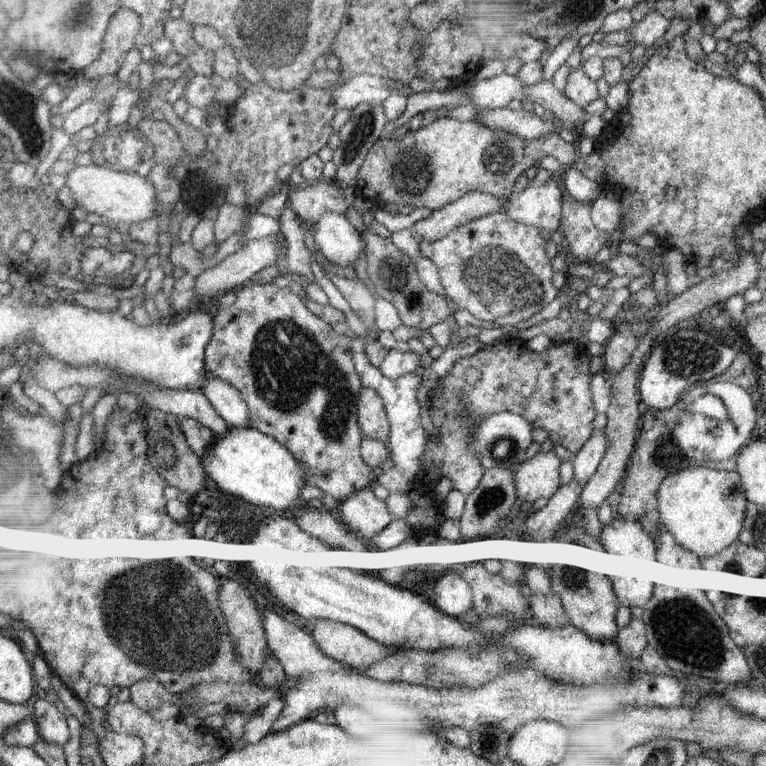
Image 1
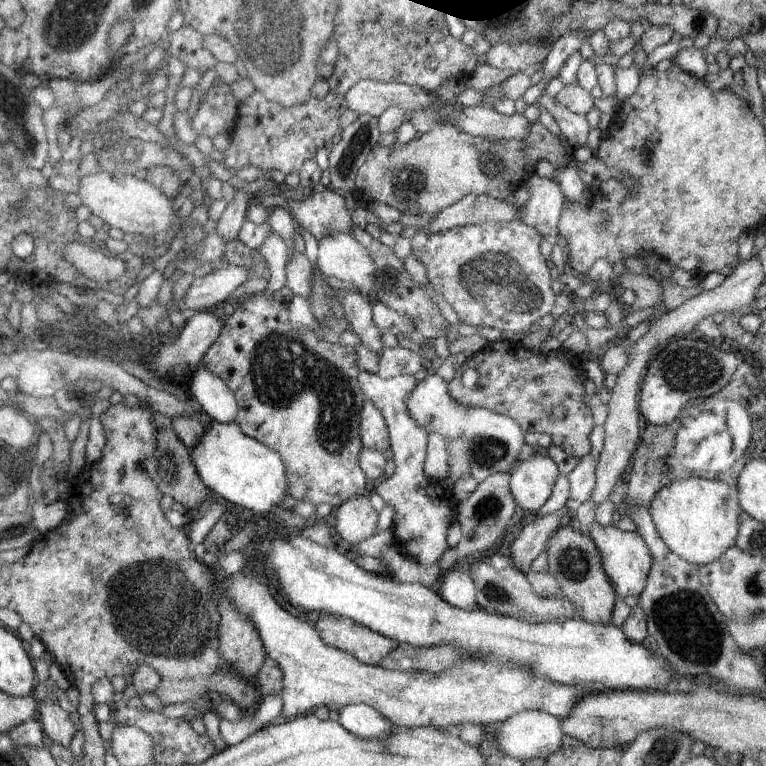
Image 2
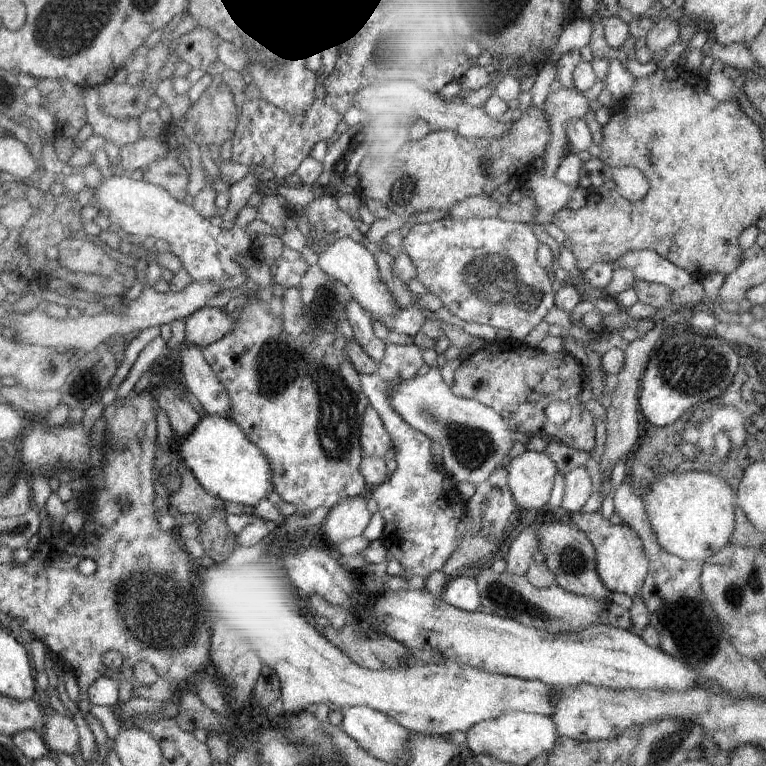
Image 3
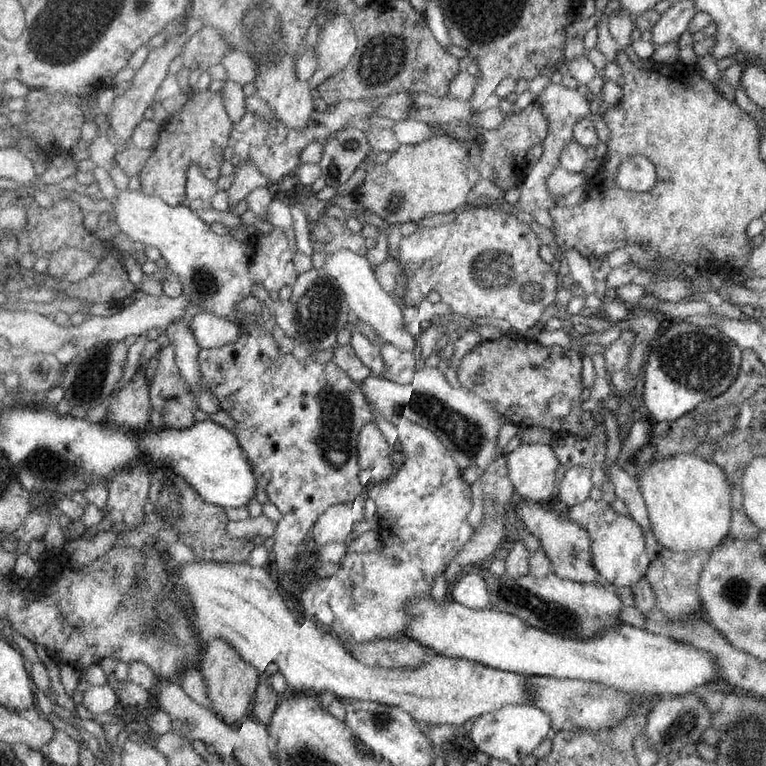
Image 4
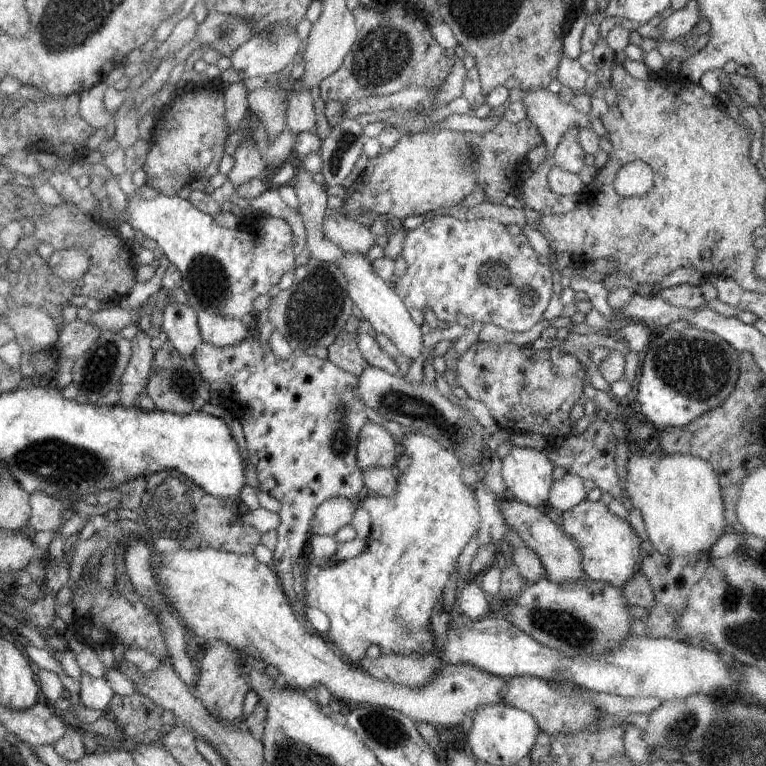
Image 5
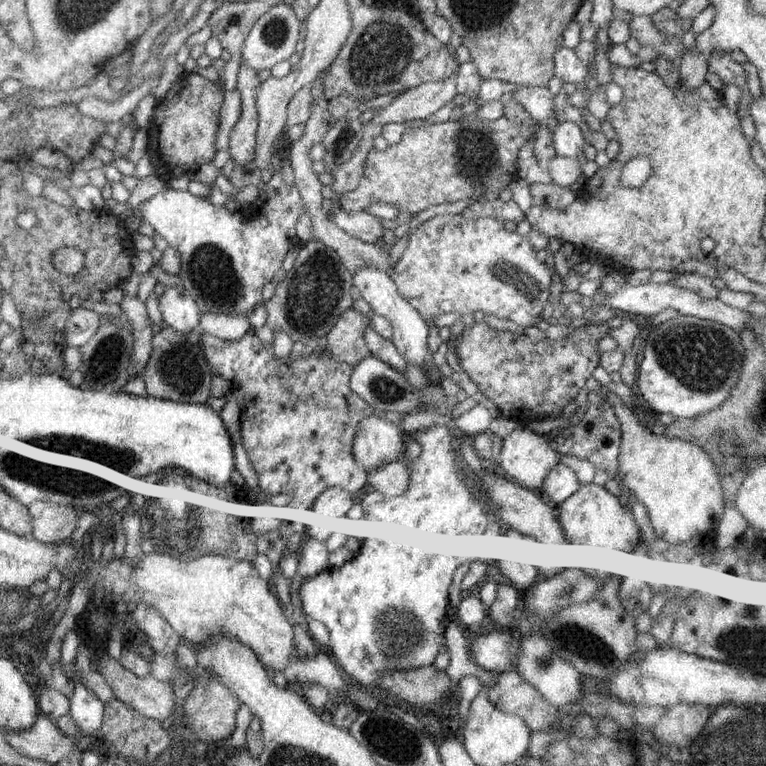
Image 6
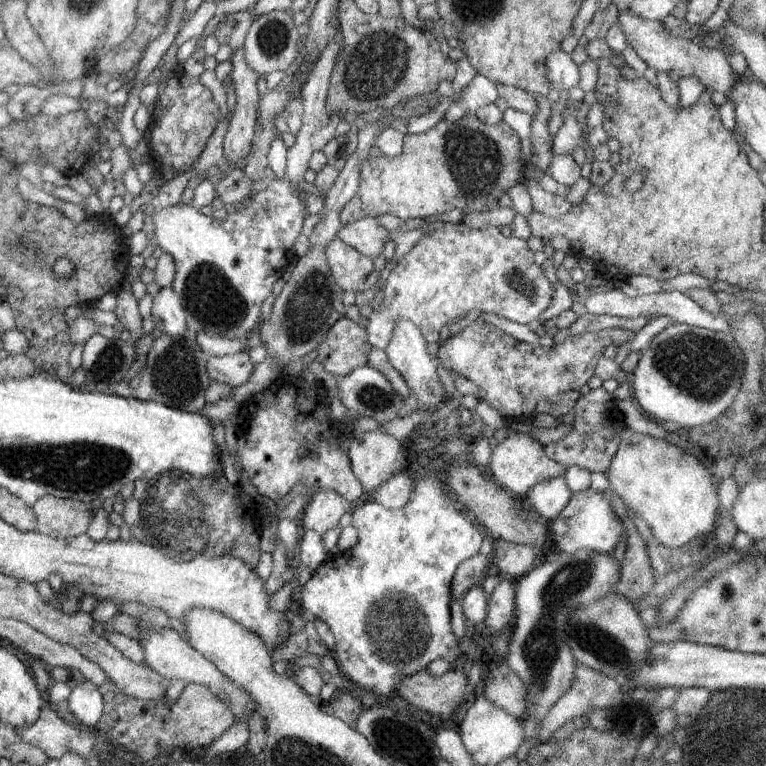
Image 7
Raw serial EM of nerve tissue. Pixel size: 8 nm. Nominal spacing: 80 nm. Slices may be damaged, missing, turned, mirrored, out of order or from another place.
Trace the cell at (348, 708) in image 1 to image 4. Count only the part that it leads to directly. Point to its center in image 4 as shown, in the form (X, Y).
(391, 732)

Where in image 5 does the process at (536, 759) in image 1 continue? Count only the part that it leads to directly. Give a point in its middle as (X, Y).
(501, 735)

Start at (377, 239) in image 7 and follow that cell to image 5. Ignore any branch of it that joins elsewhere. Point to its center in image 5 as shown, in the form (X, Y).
(351, 236)

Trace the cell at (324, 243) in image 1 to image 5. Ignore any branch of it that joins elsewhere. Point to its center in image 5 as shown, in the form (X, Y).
(380, 305)

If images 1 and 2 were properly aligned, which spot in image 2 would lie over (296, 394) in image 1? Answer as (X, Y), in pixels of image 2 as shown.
(295, 402)

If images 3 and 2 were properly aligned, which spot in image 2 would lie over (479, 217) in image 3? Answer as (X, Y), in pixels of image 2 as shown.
(479, 217)

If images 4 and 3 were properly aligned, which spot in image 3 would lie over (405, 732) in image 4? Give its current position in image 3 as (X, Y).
(402, 738)

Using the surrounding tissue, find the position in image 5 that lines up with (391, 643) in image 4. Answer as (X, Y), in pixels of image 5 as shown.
(388, 649)

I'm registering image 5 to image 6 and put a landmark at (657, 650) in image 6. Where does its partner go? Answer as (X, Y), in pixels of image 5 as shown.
(659, 640)

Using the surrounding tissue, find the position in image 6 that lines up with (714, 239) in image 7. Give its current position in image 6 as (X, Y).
(716, 229)

